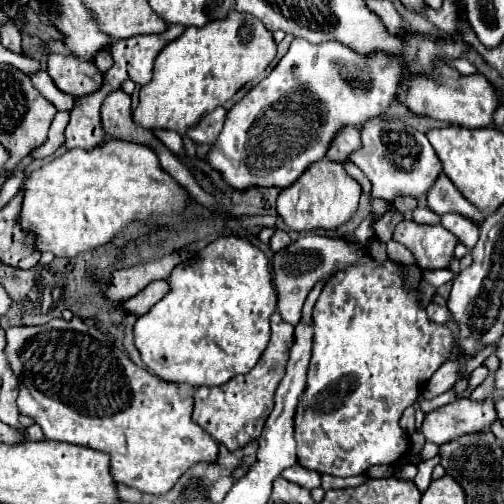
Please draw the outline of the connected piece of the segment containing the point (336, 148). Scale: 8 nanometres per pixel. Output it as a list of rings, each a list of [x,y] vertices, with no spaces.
[[[343,128],[337,138],[333,140],[329,152],[327,152],[327,158],[333,160],[333,162],[339,162],[343,164],[343,160],[349,160],[349,156],[361,148],[361,130],[357,128]]]

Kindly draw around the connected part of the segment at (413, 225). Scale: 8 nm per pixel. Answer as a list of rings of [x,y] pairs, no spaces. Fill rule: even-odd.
[[[415,220],[400,222],[392,239],[411,250],[421,270],[447,268],[457,244],[457,238],[441,224],[417,224]]]

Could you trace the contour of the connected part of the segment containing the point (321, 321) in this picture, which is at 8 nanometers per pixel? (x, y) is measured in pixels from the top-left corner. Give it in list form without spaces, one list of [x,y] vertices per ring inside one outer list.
[[[361,260],[359,264],[349,266],[343,272],[337,272],[333,280],[329,280],[313,308],[313,354],[309,362],[307,372],[307,386],[301,394],[301,400],[297,404],[295,412],[295,440],[297,440],[297,462],[307,468],[315,470],[319,474],[333,474],[333,476],[355,476],[363,474],[373,464],[395,464],[399,458],[403,458],[409,452],[409,436],[401,430],[399,418],[407,406],[411,406],[419,394],[419,390],[425,386],[425,382],[433,376],[433,372],[447,360],[451,348],[453,348],[453,336],[451,330],[447,330],[441,324],[435,324],[427,318],[425,310],[419,304],[419,286],[413,290],[407,290],[405,282],[401,280],[401,268],[395,262],[385,262],[379,266],[375,260]]]

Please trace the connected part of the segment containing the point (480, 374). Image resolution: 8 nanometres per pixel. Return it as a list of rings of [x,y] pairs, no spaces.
[[[484,363],[481,364],[478,368],[476,368],[471,375],[469,388],[467,389],[467,392],[463,394],[463,398],[469,398],[472,391],[486,379],[488,374],[489,374],[489,370],[484,365]]]

